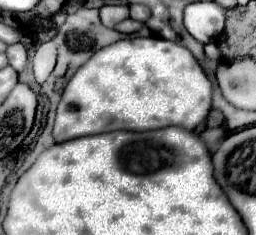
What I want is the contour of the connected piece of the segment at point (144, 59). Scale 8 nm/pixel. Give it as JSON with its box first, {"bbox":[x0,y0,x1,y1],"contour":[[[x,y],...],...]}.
{"bbox":[53,36,211,142],"contour":[[[157,36],[125,38],[97,50],[69,80],[57,108],[53,138],[67,142],[111,130],[155,130],[163,126],[193,130],[207,118],[209,108],[211,82],[185,46]]]}

